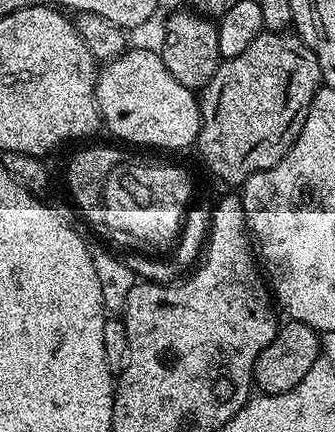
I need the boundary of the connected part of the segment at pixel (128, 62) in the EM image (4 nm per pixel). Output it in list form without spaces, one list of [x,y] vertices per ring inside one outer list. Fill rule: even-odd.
[[[130,48],[119,58],[114,58],[111,62],[105,63],[98,71],[98,82],[94,86],[94,95],[96,96],[101,125],[105,129],[107,126],[122,142],[131,142],[134,146],[155,146],[158,150],[186,150],[189,146],[191,149],[197,143],[198,133],[202,127],[202,108],[199,99],[196,97],[195,91],[184,88],[184,84],[180,84],[180,80],[176,80],[176,76],[172,76],[172,72],[168,72],[168,68],[164,68],[164,60],[157,49],[134,50],[134,48]]]

